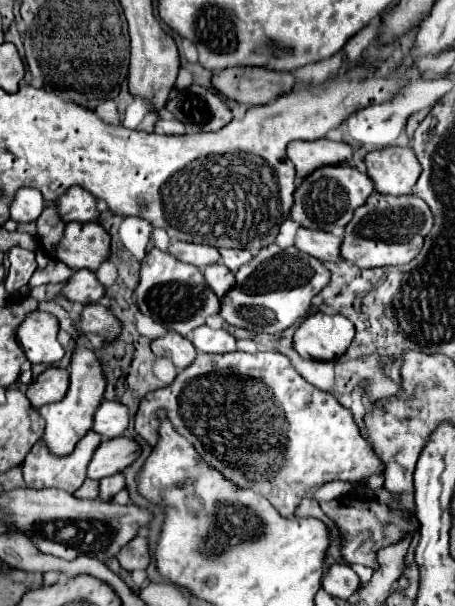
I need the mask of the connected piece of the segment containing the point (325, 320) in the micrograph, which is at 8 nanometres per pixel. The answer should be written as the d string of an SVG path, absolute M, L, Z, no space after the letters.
M314 313L294 333L294 349L302 359L334 361L354 339L354 323L342 315Z

